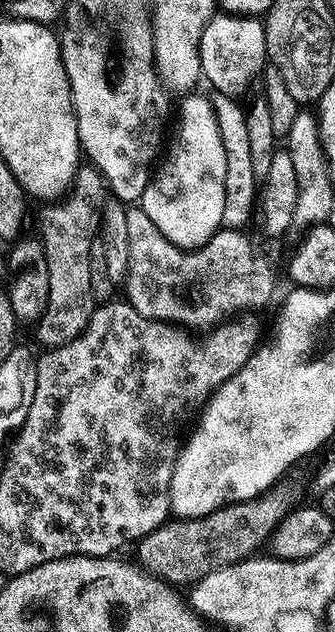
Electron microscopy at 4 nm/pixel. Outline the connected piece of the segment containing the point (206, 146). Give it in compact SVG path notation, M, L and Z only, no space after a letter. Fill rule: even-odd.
M187 93L180 98L183 100L179 103L179 128L175 131L175 140L172 141L171 148L170 143L166 148L141 200L143 211L149 213L149 221L153 221L153 225L161 229L164 237L173 241L173 245L184 249L194 249L211 240L223 227L225 213L225 141L221 141L217 113L210 98L206 94L199 94Z

